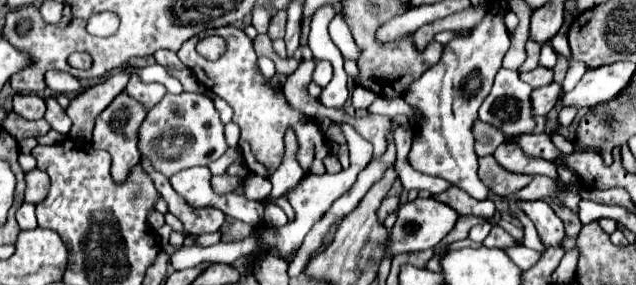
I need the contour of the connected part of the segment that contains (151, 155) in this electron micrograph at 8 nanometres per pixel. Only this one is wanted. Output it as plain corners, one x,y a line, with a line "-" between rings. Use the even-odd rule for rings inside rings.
167,93
157,103
157,107
147,113
141,129
137,129
137,147
141,157
149,159
153,169
163,173
165,177
171,177
173,173
187,167
209,165
227,151
219,113
213,101
201,93
-
173,149
181,149
181,153
173,153

